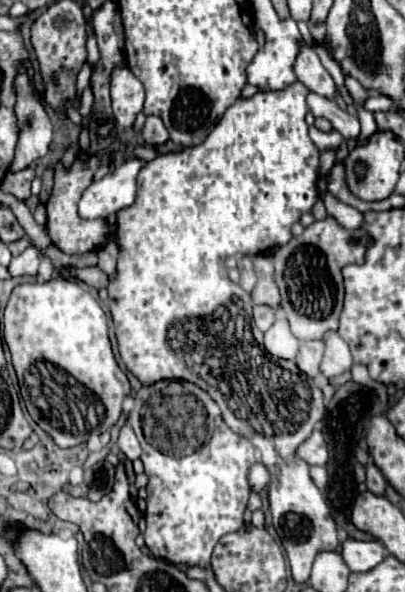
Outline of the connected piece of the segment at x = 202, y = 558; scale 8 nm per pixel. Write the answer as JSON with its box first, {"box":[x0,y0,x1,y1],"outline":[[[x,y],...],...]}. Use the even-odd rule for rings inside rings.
{"box":[128,381,258,567],"outline":[[[160,381],[152,387],[142,387],[136,395],[136,407],[130,413],[128,421],[132,429],[136,431],[138,441],[142,443],[142,463],[148,475],[148,509],[146,509],[146,547],[154,557],[166,559],[174,565],[198,565],[198,567],[210,567],[210,555],[214,551],[214,545],[218,539],[226,533],[238,531],[244,525],[244,511],[246,501],[250,495],[248,485],[248,469],[258,461],[258,451],[252,447],[252,443],[228,429],[228,425],[222,421],[220,409],[214,403],[214,399],[208,397],[206,391],[198,389],[192,383],[182,381],[182,387],[186,391],[194,391],[202,403],[206,403],[206,411],[210,411],[210,439],[206,439],[206,447],[202,451],[194,451],[194,455],[186,455],[186,459],[166,459],[162,451],[154,451],[146,439],[142,439],[142,403],[154,393],[162,391],[170,383]]]}

